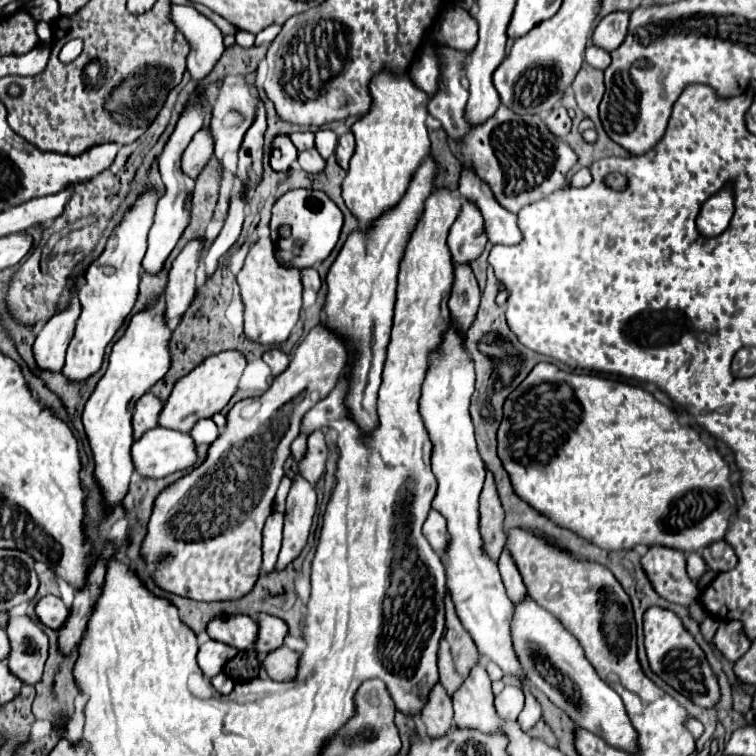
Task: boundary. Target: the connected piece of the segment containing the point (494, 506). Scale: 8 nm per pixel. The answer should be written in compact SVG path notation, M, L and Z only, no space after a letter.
M488 472L482 494L480 494L480 536L482 536L484 554L490 556L490 560L494 560L494 562L500 558L500 552L502 552L500 546L506 540L502 520L504 520L502 504L496 494L494 480Z

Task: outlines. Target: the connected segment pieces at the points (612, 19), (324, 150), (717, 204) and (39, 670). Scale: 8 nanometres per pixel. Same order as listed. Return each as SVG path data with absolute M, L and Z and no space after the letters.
M610 12L604 16L592 34L592 44L612 52L616 50L628 32L628 12Z
M324 128L316 132L316 150L320 152L320 156L326 160L334 150L336 150L336 142L338 142L338 134Z
M728 188L724 192L712 196L700 210L696 226L702 236L718 236L730 224L734 214L734 198Z
M10 616L10 622L8 622L8 636L10 636L10 646L14 648L14 652L10 652L10 660L8 660L8 666L14 674L18 674L18 678L24 682L24 684L38 684L42 680L42 674L44 674L44 662L48 658L48 638L46 634L42 632L42 628L30 620L28 616Z

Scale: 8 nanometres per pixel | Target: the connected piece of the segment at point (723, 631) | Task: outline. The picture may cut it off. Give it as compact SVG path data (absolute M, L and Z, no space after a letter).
M738 620L720 622L720 628L714 636L714 647L726 660L736 662L748 652L750 644L752 640L746 636L742 622Z

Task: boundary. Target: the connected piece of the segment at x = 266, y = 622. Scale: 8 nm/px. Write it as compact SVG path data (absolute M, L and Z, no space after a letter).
M258 614L258 638L254 642L256 654L262 658L266 652L272 652L274 648L282 646L286 632L288 626L284 620L270 614Z

